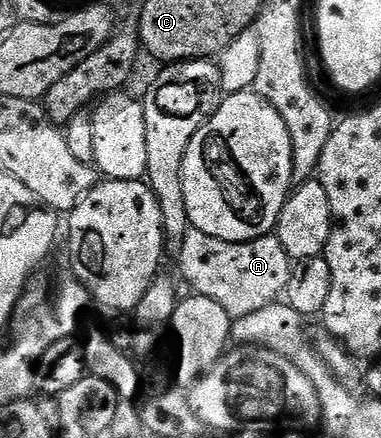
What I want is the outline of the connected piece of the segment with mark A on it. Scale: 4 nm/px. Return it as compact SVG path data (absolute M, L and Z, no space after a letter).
M195 227L183 238L179 263L179 276L191 282L196 295L219 302L230 321L276 303L286 293L293 269L293 261L275 234L247 242L223 242Z

